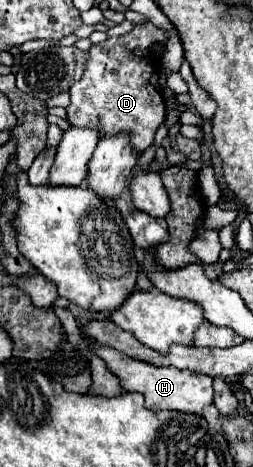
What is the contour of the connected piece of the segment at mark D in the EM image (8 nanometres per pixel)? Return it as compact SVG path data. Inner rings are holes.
M146 21L138 23L128 35L108 37L104 43L90 47L84 77L70 87L68 121L76 127L98 127L102 135L130 133L130 141L138 151L150 147L166 115L162 91L150 85L150 75L156 71L154 45L162 43L166 43L164 31Z

